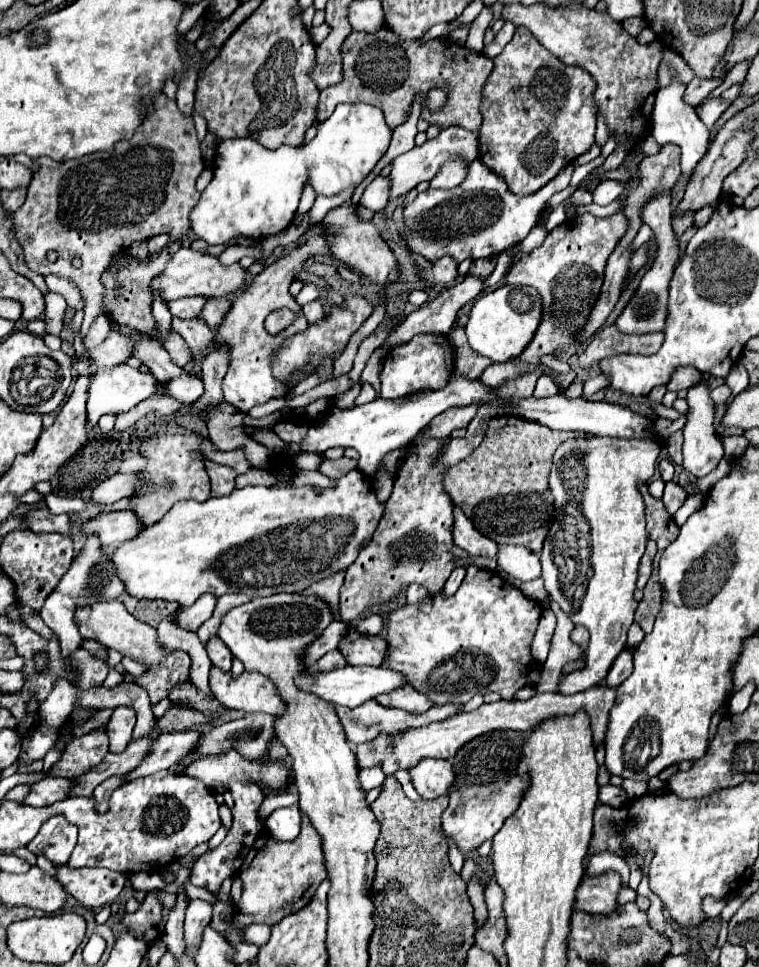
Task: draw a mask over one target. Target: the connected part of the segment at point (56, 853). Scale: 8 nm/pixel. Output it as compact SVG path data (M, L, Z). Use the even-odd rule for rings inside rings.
M53 815L41 825L35 839L27 843L27 849L31 853L45 855L55 865L63 865L65 861L69 861L69 855L75 845L77 845L77 827L69 823L65 815Z

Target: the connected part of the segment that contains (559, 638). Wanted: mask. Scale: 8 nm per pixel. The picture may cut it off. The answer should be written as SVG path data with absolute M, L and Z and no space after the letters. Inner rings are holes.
M551 601L551 609L557 615L557 629L553 635L553 643L551 643L551 651L547 661L543 663L543 673L541 673L541 681L537 683L537 691L557 691L559 685L559 675L565 663L573 661L579 657L579 647L571 641L571 631L573 631L573 623L571 619L561 611L561 607L557 607L555 601Z

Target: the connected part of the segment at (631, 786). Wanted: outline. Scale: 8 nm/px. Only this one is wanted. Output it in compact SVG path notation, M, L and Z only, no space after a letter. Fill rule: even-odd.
M624 779L622 788L626 791L630 800L637 799L648 793L647 783L632 779Z

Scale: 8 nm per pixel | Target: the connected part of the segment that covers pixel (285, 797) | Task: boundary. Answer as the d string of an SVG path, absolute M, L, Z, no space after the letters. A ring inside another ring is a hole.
M287 791L287 793L275 793L275 795L267 795L263 805L259 807L259 817L261 821L267 819L275 809L281 809L281 807L289 807L297 803L297 793L295 791Z

